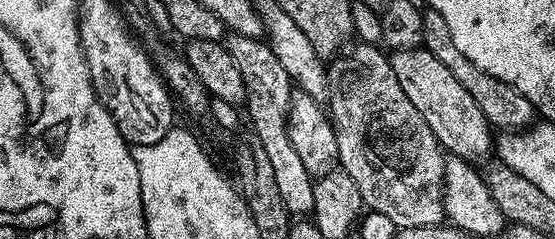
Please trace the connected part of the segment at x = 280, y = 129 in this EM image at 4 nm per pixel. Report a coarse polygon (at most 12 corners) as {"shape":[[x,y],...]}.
{"shape":[[231,33],[252,133],[291,215],[315,179],[288,140],[292,83],[262,38]]}

